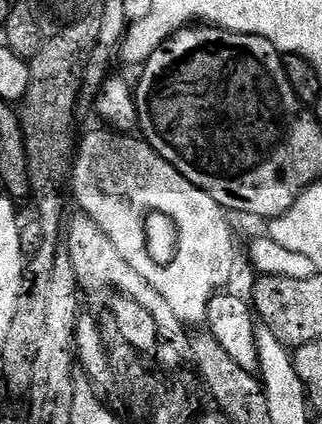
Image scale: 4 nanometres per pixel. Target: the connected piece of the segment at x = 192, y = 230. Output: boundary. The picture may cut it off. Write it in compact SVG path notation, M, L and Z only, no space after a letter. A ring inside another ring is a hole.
M110 129L91 131L77 143L75 169L70 190L75 191L78 210L88 215L109 237L120 258L141 277L145 277L164 298L180 324L206 324L209 301L220 294L235 271L235 239L231 236L228 212L209 193L190 183L173 169L142 138ZM135 211L160 211L173 221L179 234L173 261L155 263L147 252Z

